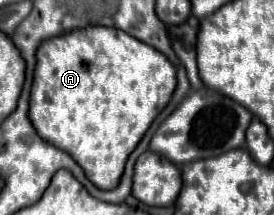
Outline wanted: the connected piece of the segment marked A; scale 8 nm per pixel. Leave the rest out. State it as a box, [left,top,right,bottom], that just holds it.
[29,27,177,189]

